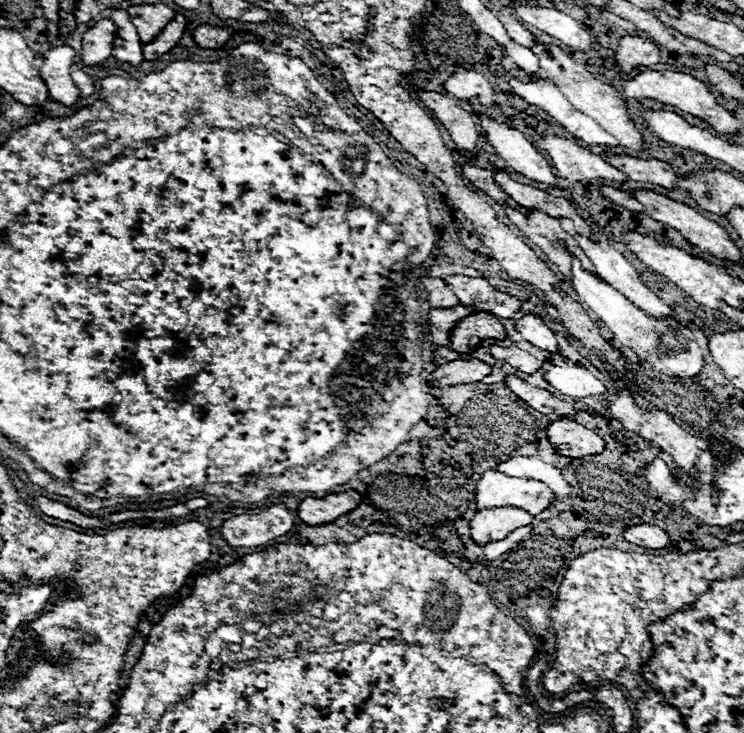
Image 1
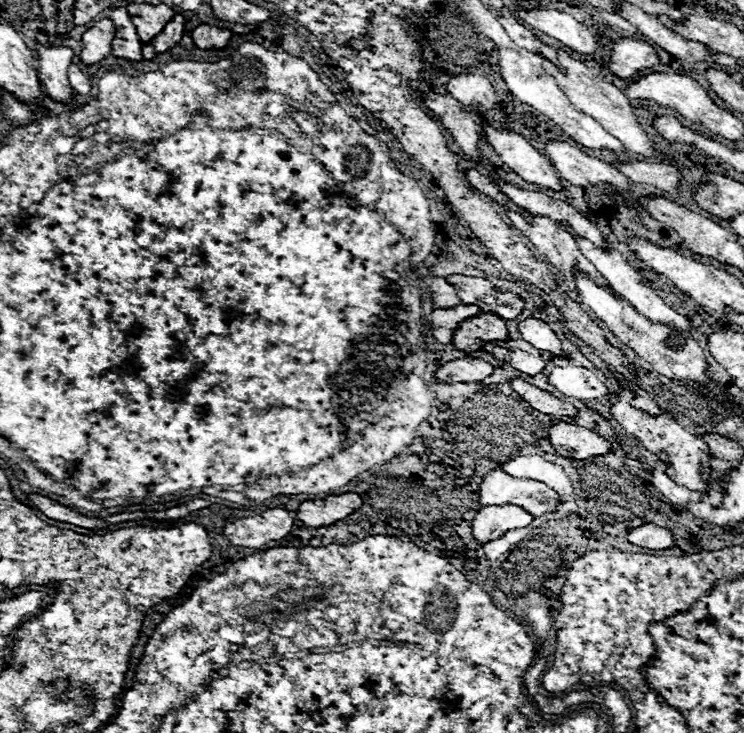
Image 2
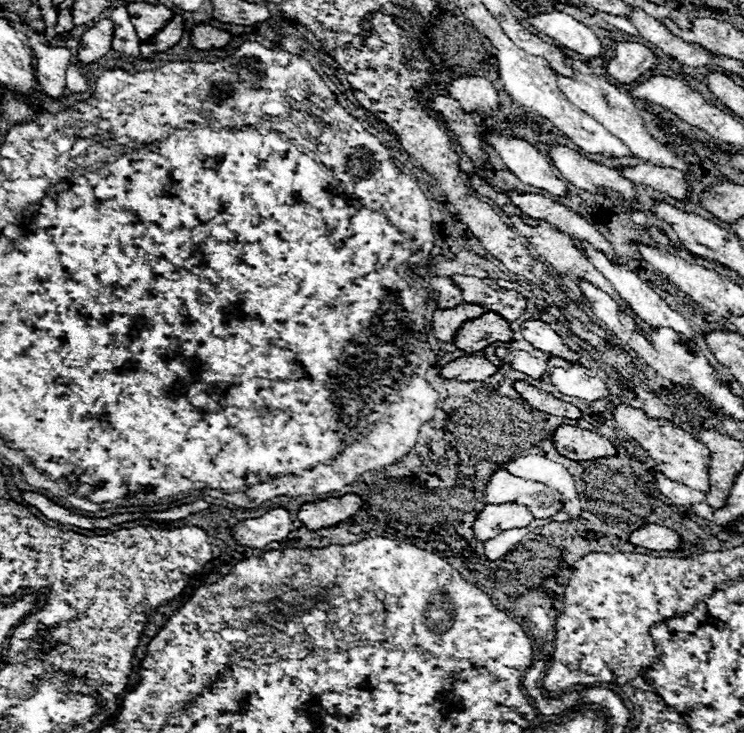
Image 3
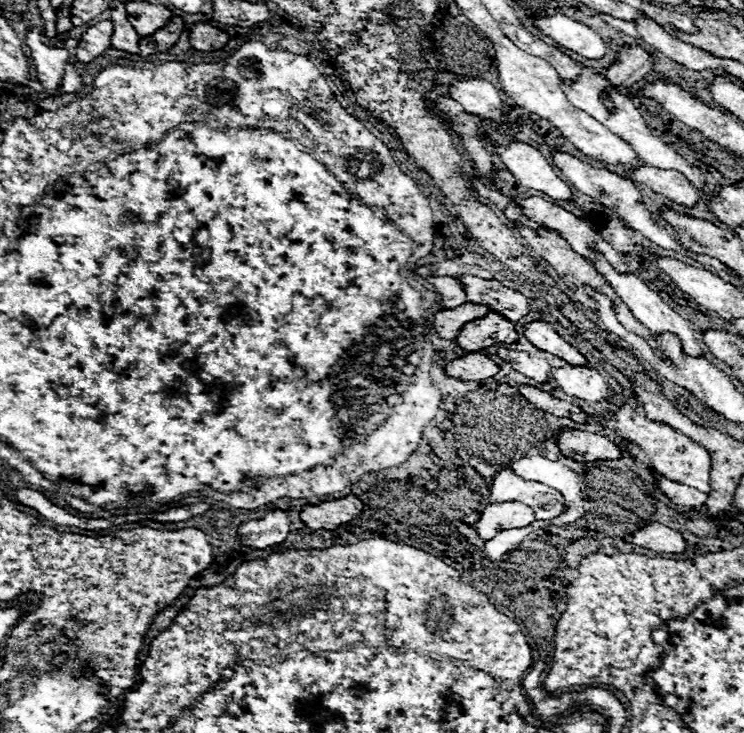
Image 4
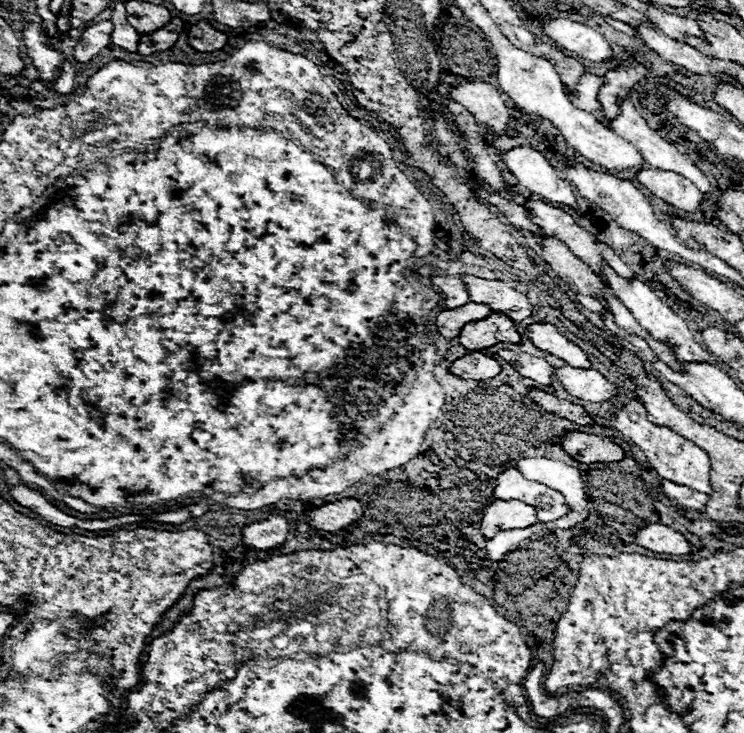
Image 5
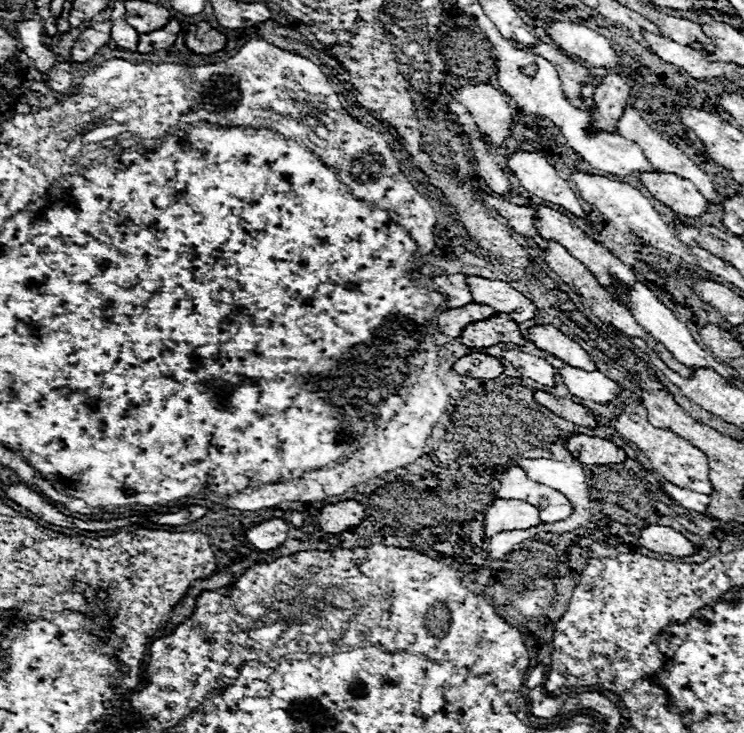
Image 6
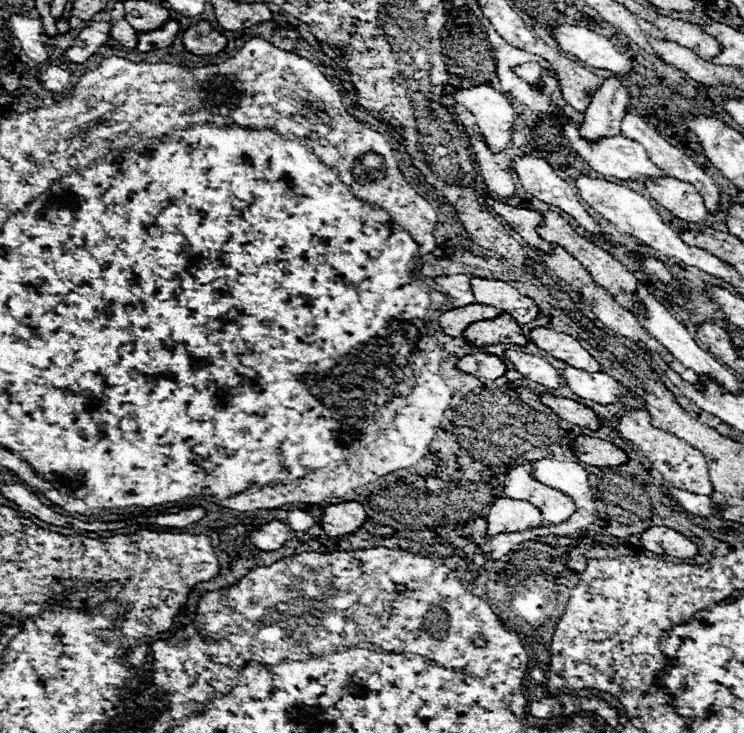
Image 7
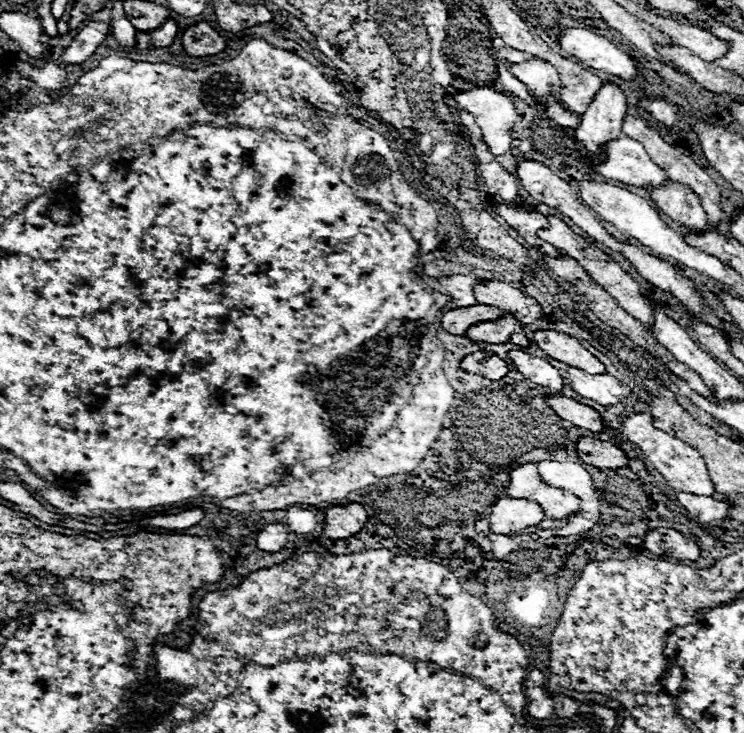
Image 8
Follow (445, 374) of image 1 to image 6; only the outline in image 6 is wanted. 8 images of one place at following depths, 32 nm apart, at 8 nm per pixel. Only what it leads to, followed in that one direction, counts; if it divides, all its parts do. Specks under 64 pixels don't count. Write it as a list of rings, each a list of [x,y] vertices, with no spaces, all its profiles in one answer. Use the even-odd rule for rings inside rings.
[[[470,352],[468,356],[462,356],[460,360],[456,360],[452,370],[460,376],[492,380],[492,378],[502,374],[504,366],[494,356],[488,356],[488,354],[482,354],[482,352]]]

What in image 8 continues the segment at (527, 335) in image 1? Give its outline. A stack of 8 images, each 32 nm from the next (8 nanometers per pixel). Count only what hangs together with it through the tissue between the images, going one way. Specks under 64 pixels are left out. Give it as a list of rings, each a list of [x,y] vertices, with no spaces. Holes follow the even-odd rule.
[[[536,330],[532,334],[534,344],[544,350],[550,358],[556,358],[572,368],[584,368],[586,372],[606,372],[604,364],[594,358],[576,338],[564,334],[564,332],[556,332],[556,330]]]

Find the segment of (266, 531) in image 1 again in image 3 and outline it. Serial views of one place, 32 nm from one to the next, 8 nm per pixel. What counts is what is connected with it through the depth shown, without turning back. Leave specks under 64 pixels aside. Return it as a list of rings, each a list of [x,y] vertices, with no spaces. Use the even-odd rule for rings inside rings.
[[[274,508],[260,518],[240,520],[232,526],[232,538],[236,544],[250,546],[250,548],[264,548],[270,542],[280,542],[288,536],[292,528],[290,512],[284,508]]]

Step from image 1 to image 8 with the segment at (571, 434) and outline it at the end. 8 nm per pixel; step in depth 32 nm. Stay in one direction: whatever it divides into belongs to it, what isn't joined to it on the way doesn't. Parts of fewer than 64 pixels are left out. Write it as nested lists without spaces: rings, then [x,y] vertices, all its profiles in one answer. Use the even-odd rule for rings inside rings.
[[[582,436],[576,442],[576,448],[578,448],[580,460],[596,468],[622,468],[628,464],[626,454],[618,446],[598,438]]]

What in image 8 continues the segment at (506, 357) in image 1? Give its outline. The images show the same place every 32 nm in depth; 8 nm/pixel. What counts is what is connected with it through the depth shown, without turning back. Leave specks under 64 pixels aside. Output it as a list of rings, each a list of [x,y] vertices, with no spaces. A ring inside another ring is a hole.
[[[522,350],[508,352],[508,358],[516,366],[516,370],[522,376],[526,376],[528,380],[532,380],[532,382],[536,382],[540,386],[550,386],[552,390],[562,390],[562,386],[564,386],[562,376],[546,360],[536,358],[536,356],[530,356],[530,354],[522,352]]]

